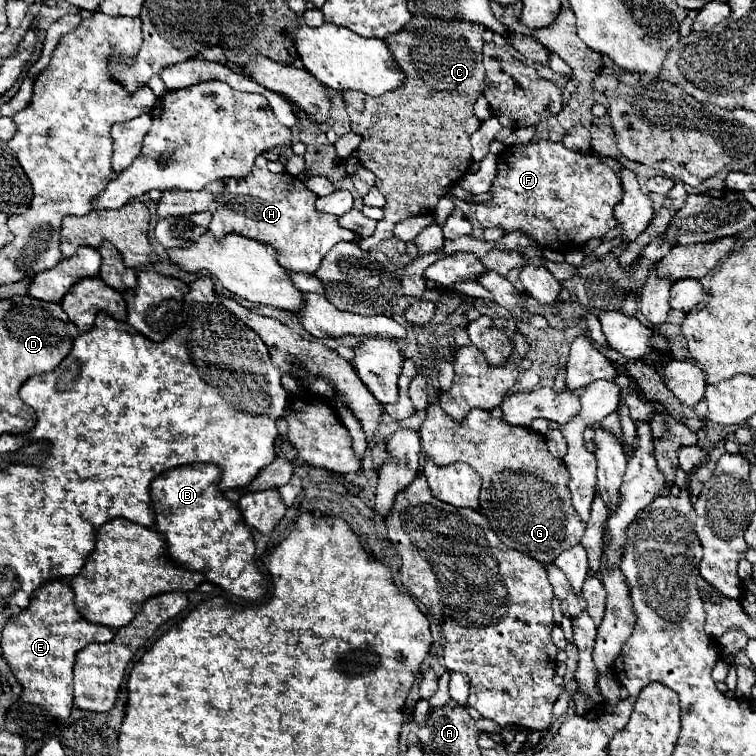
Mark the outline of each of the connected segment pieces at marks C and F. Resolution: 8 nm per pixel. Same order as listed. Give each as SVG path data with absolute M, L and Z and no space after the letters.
M413 17L409 23L403 25L399 33L385 37L391 55L395 57L401 71L407 75L403 85L379 97L365 95L363 91L341 93L351 119L351 129L363 139L357 149L357 157L361 165L375 175L375 187L387 199L387 205L383 209L385 215L381 221L377 221L375 233L367 239L361 239L359 247L373 249L377 243L393 235L395 223L413 215L431 213L445 187L457 183L467 175L471 165L469 137L481 125L481 119L477 119L473 113L473 105L483 95L485 87L485 71L481 63L481 49L485 43L483 31L483 25L465 19L443 21L437 17Z
M553 141L513 145L499 153L497 177L491 189L493 199L479 203L475 209L475 219L481 227L499 227L503 229L503 233L519 229L531 235L537 243L551 249L559 249L561 253L567 253L577 247L581 249L589 239L603 239L611 229L615 229L617 221L613 217L613 207L623 197L619 177L597 155L579 155L577 151L563 147L563 143Z

